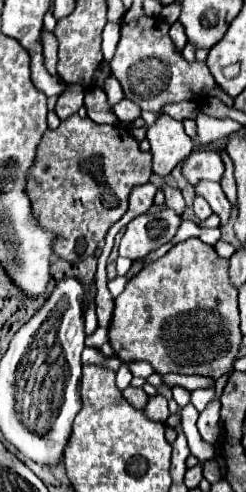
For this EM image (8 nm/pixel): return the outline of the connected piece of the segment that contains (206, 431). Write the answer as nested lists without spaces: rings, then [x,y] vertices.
[[[224,373],[224,377],[220,377],[220,381],[216,381],[216,385],[214,385],[214,389],[216,389],[216,401],[212,401],[212,405],[208,405],[208,409],[204,409],[204,411],[200,413],[200,417],[198,417],[198,431],[200,431],[202,439],[208,441],[208,443],[212,443],[212,445],[216,443],[218,433],[220,433],[220,429],[218,429],[220,393],[224,391],[222,387],[224,387],[224,383],[228,381],[228,377],[230,377],[230,373]]]

